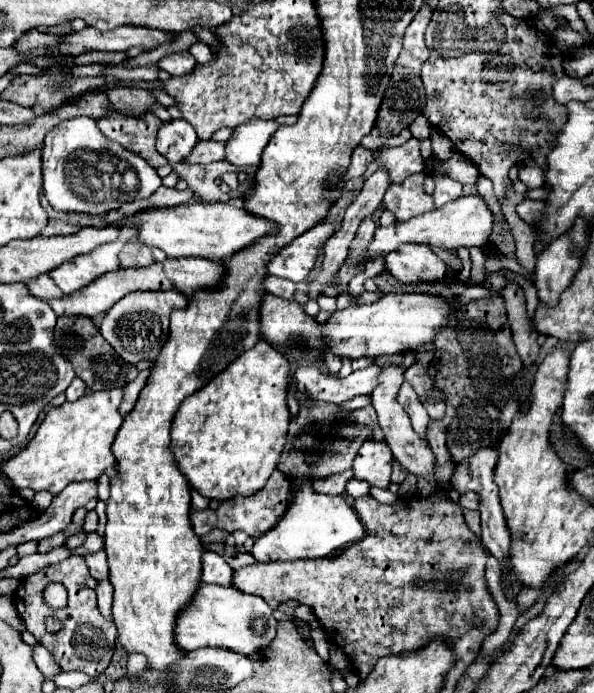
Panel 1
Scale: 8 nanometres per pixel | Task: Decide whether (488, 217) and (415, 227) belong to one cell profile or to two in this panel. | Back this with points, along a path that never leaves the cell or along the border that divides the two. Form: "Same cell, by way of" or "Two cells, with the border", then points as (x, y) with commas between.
Same cell, by way of (454, 224)

